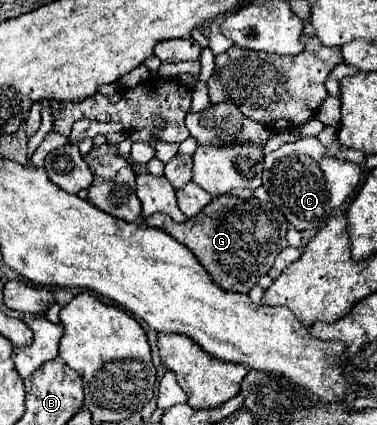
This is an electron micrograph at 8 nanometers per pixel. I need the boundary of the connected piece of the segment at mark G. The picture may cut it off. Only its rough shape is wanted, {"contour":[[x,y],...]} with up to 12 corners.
{"contour":[[212,199],[160,227],[216,285],[248,293],[288,247],[270,201]]}

